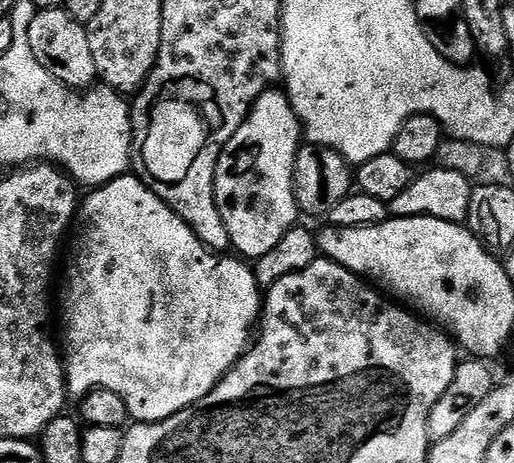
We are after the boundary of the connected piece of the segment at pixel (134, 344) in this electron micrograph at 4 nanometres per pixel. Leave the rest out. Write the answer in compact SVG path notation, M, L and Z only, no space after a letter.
M126 173L113 179L109 183L103 183L100 187L92 188L88 192L89 196L82 198L79 203L79 210L75 216L75 232L77 231L77 240L73 243L73 256L69 259L69 268L65 271L65 292L61 295L61 303L65 308L61 311L61 319L65 322L65 347L63 343L63 362L65 365L65 385L70 396L74 395L74 400L80 401L83 396L89 391L93 391L96 387L102 387L103 389L111 389L111 393L119 393L119 397L123 397L123 405L127 405L129 410L130 420L139 423L158 423L163 421L167 417L171 417L175 413L179 413L183 409L193 407L195 401L199 401L203 397L207 397L207 393L211 393L211 389L215 389L217 382L228 373L234 365L237 364L237 360L245 354L250 342L251 336L254 334L255 328L258 326L261 309L263 306L263 289L257 284L257 276L254 268L250 266L248 262L242 261L240 258L234 257L229 253L218 253L210 251L209 248L203 245L203 241L199 241L199 237L195 237L195 233L189 226L183 222L177 215L176 211L173 211L168 207L156 193L149 188L142 179L138 179L136 174Z

